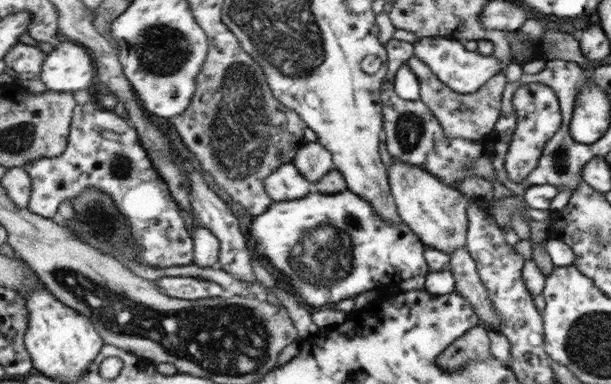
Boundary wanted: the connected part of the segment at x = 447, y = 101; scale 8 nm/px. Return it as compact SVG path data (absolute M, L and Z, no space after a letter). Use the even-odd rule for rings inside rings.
M414 56L405 65L417 79L418 99L434 113L446 136L477 141L489 134L500 117L501 95L506 85L504 72L499 72L485 86L479 87L473 94L468 95L453 92L433 75L426 64Z

